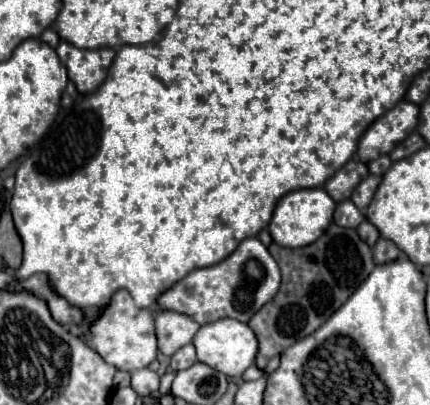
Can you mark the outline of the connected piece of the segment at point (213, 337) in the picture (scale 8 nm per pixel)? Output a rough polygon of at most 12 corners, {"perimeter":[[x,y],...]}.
{"perimeter":[[247,323],[201,325],[197,361],[227,377],[255,363],[257,339]]}

